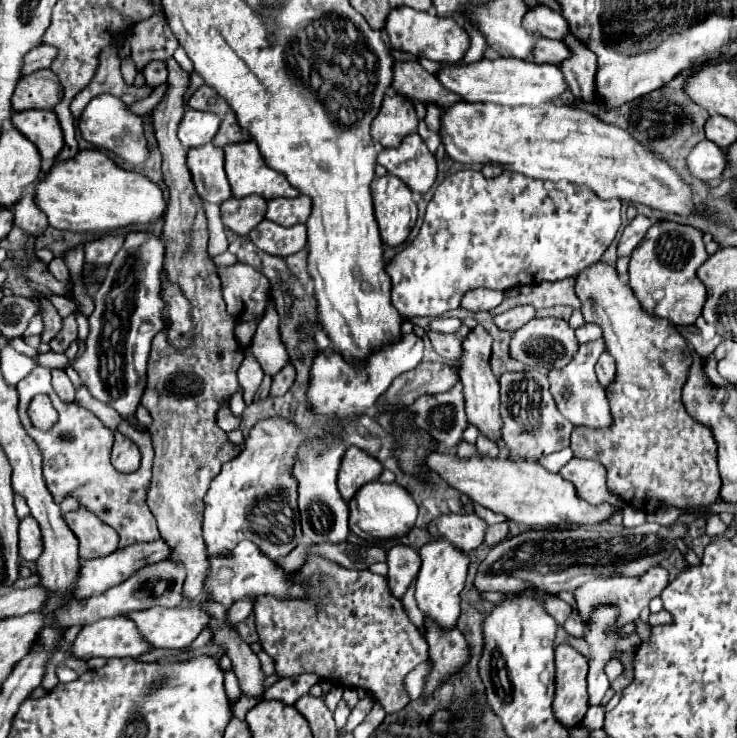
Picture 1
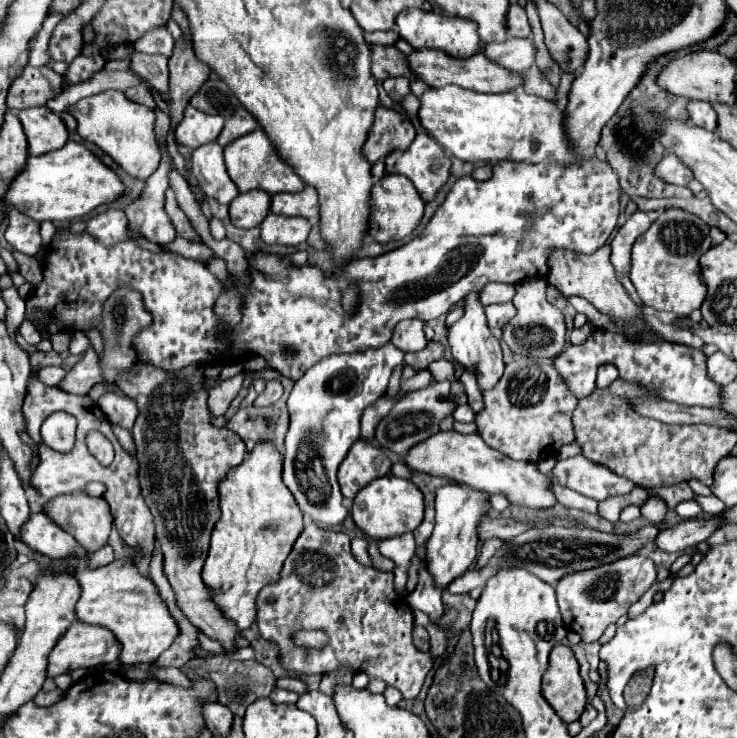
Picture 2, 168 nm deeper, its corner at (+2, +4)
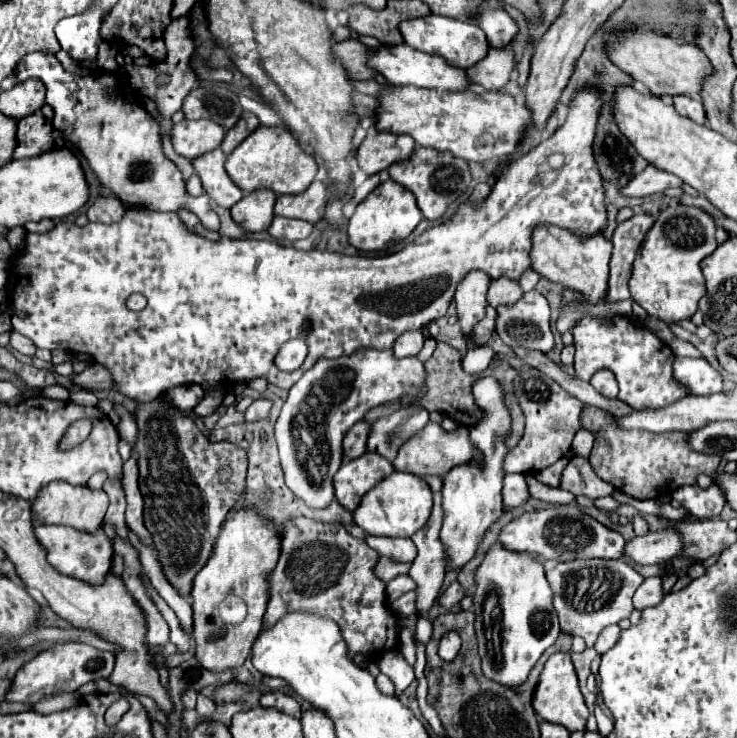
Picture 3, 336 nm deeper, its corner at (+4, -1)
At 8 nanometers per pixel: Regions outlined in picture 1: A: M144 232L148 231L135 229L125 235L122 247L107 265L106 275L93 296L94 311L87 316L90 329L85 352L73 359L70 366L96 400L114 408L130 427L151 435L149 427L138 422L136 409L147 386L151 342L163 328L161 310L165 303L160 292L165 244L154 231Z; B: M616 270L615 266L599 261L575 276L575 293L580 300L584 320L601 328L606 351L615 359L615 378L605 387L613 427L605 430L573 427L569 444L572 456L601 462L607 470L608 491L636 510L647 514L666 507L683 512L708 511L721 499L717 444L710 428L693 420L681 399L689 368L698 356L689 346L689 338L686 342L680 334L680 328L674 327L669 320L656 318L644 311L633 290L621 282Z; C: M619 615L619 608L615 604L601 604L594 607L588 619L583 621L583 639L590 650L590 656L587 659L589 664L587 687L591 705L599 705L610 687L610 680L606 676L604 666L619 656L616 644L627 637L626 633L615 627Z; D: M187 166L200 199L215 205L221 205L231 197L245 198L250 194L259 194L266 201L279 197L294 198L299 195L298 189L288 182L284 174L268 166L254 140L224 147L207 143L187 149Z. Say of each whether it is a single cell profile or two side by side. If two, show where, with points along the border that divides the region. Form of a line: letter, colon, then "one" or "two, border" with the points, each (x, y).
A: one
B: one
C: one
D: two, border (223, 147), (224, 172), (232, 196)

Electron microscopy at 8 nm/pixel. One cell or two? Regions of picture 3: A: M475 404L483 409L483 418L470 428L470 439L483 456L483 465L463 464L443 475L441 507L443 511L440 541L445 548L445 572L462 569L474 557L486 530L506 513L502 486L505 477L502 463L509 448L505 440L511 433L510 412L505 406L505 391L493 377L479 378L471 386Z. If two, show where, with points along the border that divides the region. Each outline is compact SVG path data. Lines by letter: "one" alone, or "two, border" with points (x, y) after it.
A: one

